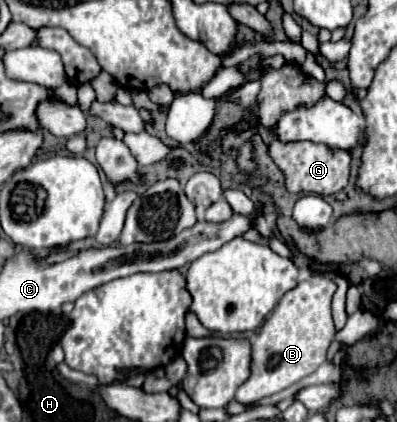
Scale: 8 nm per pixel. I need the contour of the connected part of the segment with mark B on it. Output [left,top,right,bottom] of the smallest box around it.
[236,275,336,403]

